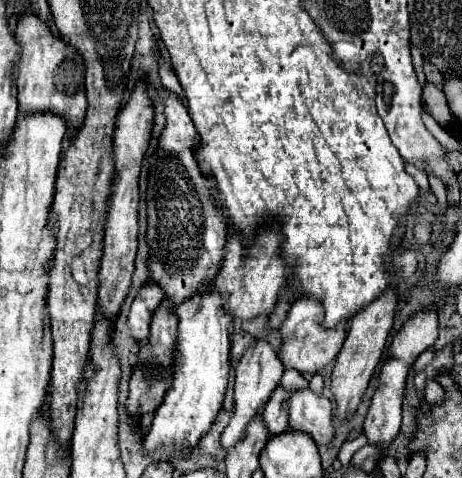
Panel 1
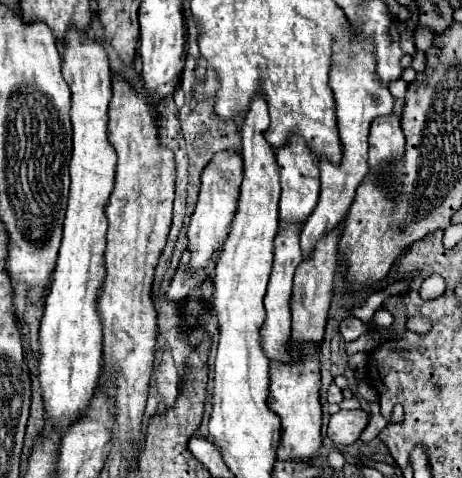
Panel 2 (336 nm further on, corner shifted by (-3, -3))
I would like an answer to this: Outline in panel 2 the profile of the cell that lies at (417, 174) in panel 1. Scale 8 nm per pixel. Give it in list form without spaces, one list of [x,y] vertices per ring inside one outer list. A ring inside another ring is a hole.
[[[352,35],[352,43],[344,45],[338,43],[334,47],[334,67],[330,73],[330,87],[334,91],[336,99],[336,117],[338,117],[338,129],[340,129],[340,139],[344,145],[344,165],[328,165],[328,161],[320,161],[320,201],[304,223],[304,229],[300,233],[300,247],[304,259],[310,257],[312,249],[316,243],[328,235],[336,225],[340,225],[354,201],[354,193],[358,185],[364,181],[368,175],[368,131],[370,125],[376,117],[386,117],[390,115],[394,107],[394,99],[388,91],[386,85],[380,85],[376,81],[374,73],[374,57],[372,49],[364,45],[356,35]]]

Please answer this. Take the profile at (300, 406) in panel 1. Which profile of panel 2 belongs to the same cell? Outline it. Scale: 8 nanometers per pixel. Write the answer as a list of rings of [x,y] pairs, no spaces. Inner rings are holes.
[[[340,409],[336,415],[330,417],[328,437],[334,443],[350,445],[360,437],[360,433],[366,425],[368,425],[368,413],[364,413],[362,409],[354,409],[354,411],[352,409]]]

